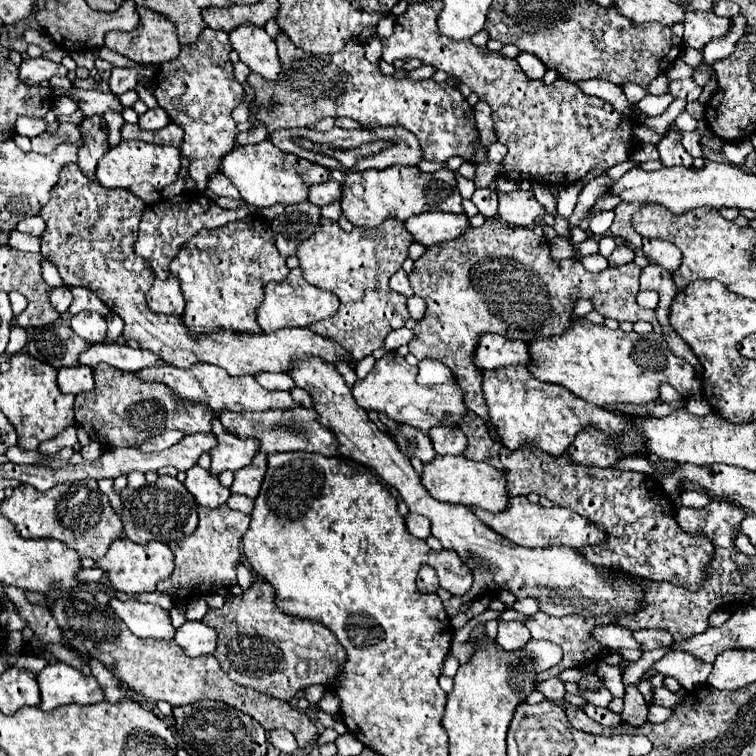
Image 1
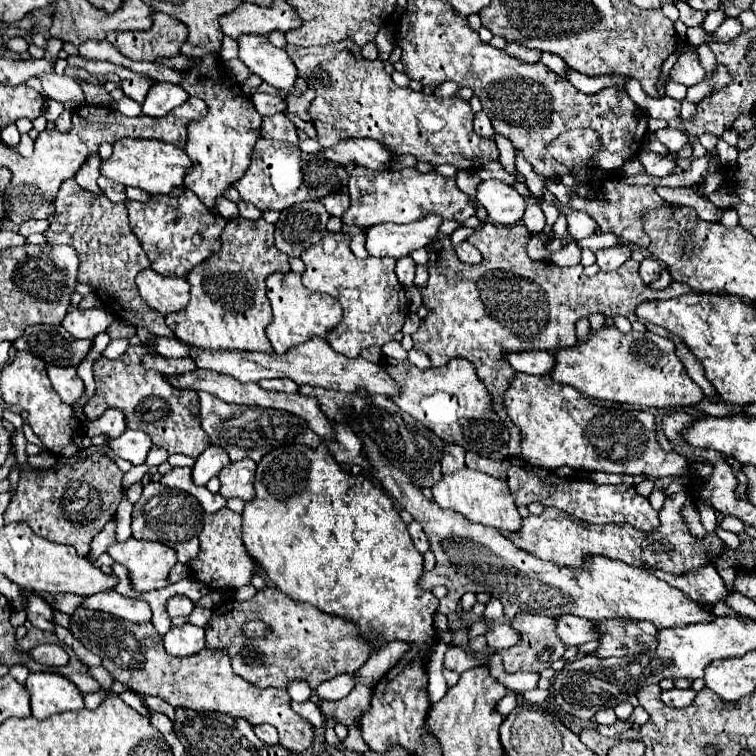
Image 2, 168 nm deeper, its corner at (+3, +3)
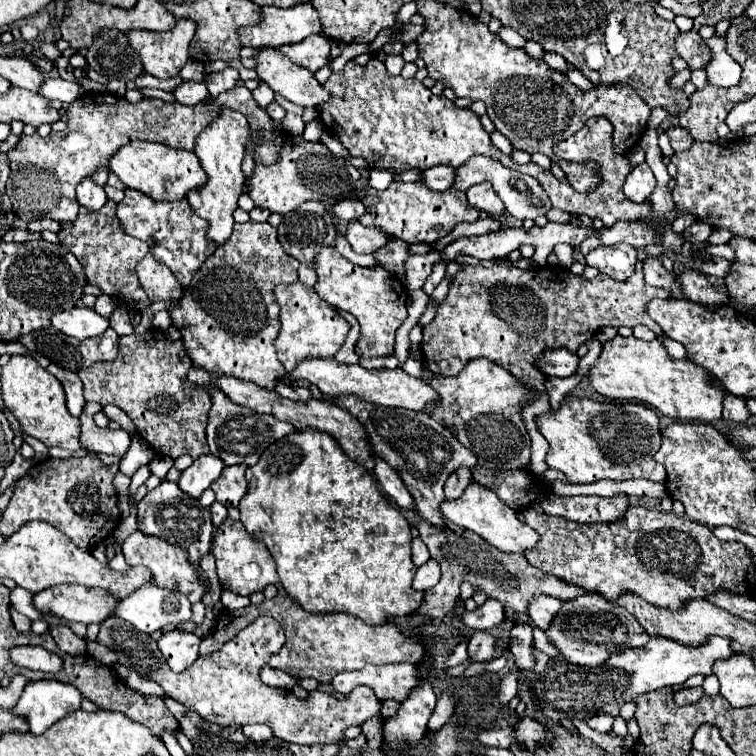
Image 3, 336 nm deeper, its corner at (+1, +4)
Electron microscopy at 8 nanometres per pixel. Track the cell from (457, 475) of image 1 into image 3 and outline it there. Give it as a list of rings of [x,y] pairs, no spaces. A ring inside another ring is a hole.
[[[472,482],[470,488],[466,488],[466,492],[462,494],[462,498],[444,500],[442,502],[442,514],[446,516],[446,520],[450,524],[476,532],[490,546],[494,546],[494,548],[498,548],[500,552],[506,552],[506,554],[524,554],[526,550],[532,550],[540,540],[538,532],[532,530],[530,526],[526,526],[526,522],[522,522],[516,516],[516,512],[504,500],[500,500],[496,496],[496,492],[492,492],[490,488],[486,488],[478,482]]]

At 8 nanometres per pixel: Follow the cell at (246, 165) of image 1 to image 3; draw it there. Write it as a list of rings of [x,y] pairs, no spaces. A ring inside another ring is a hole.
[[[288,136],[282,160],[274,166],[258,164],[250,178],[250,198],[258,208],[286,214],[298,204],[314,200],[326,206],[350,198],[360,180],[360,172],[344,158],[334,156],[322,142],[308,142],[302,136]]]

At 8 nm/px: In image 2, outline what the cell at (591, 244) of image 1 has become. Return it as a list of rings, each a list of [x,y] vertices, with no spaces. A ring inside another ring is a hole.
[[[570,241],[564,249],[552,253],[552,263],[560,265],[560,267],[572,267],[572,265],[578,265],[580,263],[580,249],[576,247],[578,243],[576,241]]]

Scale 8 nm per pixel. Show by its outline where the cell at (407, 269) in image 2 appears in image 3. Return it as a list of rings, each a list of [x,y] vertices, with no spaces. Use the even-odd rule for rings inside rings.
[[[398,238],[388,240],[386,246],[382,246],[382,248],[378,248],[378,250],[374,252],[374,258],[376,258],[386,270],[390,270],[390,272],[394,272],[394,274],[404,274],[404,272],[402,272],[402,264],[406,262],[408,256],[410,256],[410,254],[408,254],[408,244],[406,244],[404,240],[398,240]]]

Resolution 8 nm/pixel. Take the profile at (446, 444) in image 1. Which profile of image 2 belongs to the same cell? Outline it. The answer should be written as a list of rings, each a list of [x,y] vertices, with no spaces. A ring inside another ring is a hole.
[[[454,443],[444,445],[444,453],[440,459],[442,473],[452,473],[452,471],[464,467],[464,449],[460,449],[460,447],[462,445],[454,445]]]

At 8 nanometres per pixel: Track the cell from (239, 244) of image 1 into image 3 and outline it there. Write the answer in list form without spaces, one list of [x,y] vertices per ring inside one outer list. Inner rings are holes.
[[[268,222],[234,224],[230,240],[208,256],[180,298],[180,306],[170,310],[192,364],[210,374],[234,376],[274,390],[286,376],[274,348],[276,334],[280,332],[280,306],[274,288],[278,284],[294,284],[298,280],[298,266],[300,262],[286,254],[278,242],[276,228]],[[222,276],[226,280],[220,280]]]

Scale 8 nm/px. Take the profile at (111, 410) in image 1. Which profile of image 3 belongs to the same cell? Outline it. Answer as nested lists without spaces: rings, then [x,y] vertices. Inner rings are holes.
[[[148,330],[144,334],[122,336],[118,356],[112,362],[98,362],[80,370],[78,376],[84,384],[84,398],[88,402],[116,404],[130,416],[148,446],[170,458],[182,454],[198,458],[208,452],[206,424],[212,400],[204,388],[188,382],[190,366],[192,360],[182,340],[170,340],[162,330]]]

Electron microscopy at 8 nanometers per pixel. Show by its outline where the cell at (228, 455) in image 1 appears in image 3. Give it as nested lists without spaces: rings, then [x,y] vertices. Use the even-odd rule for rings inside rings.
[[[204,454],[194,460],[194,464],[186,470],[182,470],[182,476],[178,480],[178,486],[182,492],[186,492],[192,498],[200,498],[202,492],[220,476],[224,464],[212,454]]]

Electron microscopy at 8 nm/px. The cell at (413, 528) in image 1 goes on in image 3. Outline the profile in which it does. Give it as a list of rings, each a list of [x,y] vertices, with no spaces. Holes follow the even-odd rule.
[[[414,538],[414,540],[412,540],[412,560],[414,560],[416,568],[418,568],[418,566],[422,566],[424,562],[428,562],[428,560],[430,560],[428,548],[426,548],[426,544],[424,544],[420,538]]]

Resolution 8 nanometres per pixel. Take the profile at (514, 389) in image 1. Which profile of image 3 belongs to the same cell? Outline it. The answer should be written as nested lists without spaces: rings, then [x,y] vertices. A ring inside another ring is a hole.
[[[588,398],[562,400],[558,412],[548,412],[536,418],[540,434],[548,440],[550,450],[546,464],[552,470],[564,472],[572,484],[592,484],[598,480],[630,480],[648,478],[666,482],[666,470],[652,460],[660,448],[658,416],[652,408],[636,402],[602,404]]]

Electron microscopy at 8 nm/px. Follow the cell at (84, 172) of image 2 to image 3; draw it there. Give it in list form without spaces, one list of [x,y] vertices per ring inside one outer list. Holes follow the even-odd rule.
[[[86,178],[78,184],[78,202],[86,210],[100,210],[106,204],[106,194],[98,184],[92,182],[92,178]]]

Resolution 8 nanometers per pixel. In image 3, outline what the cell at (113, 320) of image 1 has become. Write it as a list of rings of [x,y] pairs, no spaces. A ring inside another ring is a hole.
[[[88,404],[86,416],[80,416],[82,432],[80,432],[80,444],[84,450],[92,454],[114,454],[124,456],[130,448],[130,436],[122,429],[110,430],[110,428],[98,428],[92,420],[92,416],[98,412],[98,404]]]

